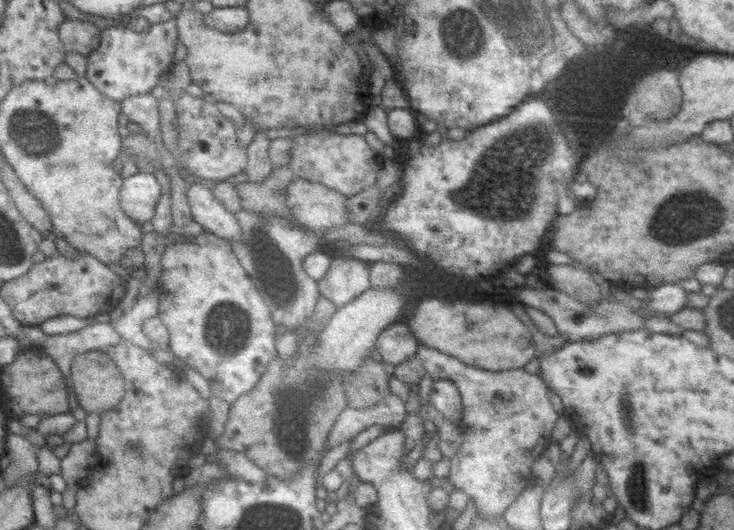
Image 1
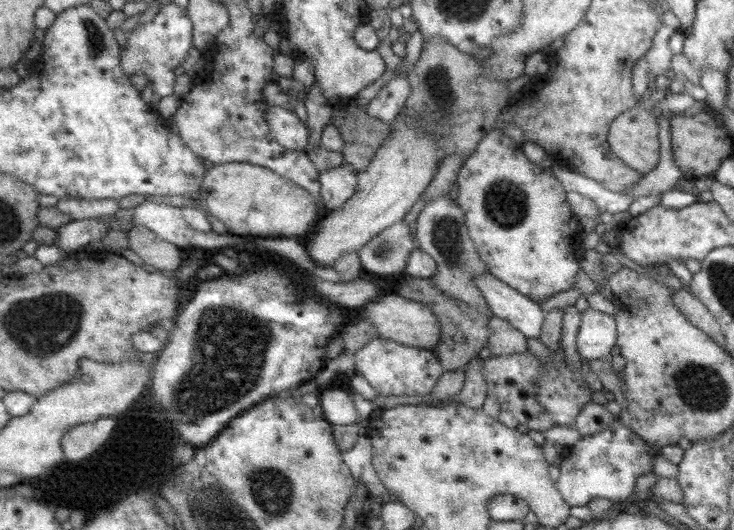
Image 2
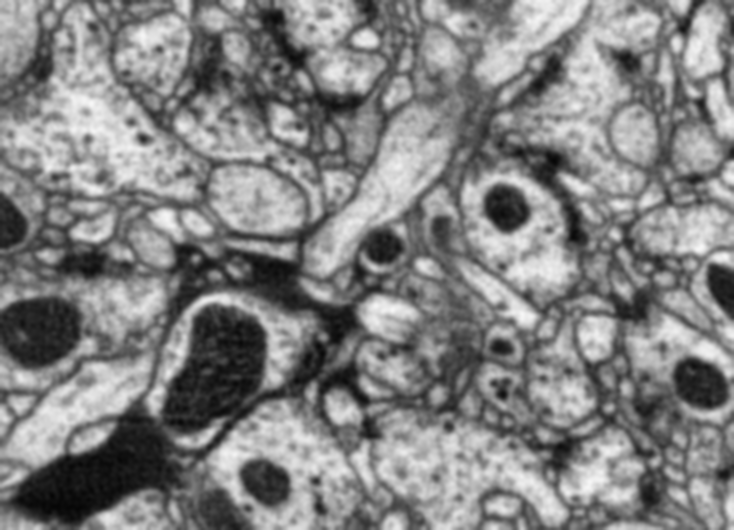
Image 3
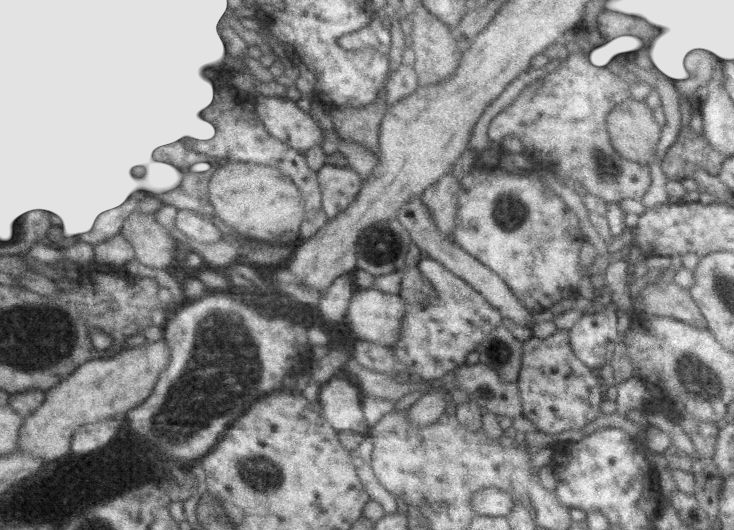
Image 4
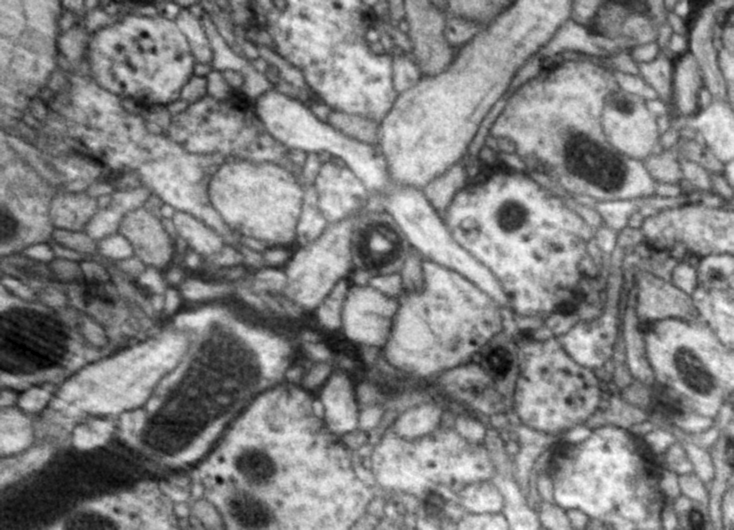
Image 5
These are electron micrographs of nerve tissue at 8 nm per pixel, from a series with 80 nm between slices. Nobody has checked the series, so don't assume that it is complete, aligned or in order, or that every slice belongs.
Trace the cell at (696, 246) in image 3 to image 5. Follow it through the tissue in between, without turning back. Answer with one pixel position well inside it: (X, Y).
(704, 231)

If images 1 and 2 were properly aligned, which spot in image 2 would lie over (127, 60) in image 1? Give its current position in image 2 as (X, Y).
(611, 466)

